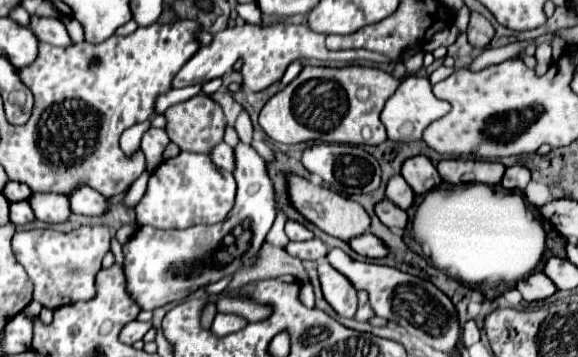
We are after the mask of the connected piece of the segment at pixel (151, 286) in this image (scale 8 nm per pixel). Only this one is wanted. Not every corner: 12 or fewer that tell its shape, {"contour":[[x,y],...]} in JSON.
{"contour":[[234,148],[220,226],[140,226],[126,292],[156,310],[232,276],[276,218],[264,158]]}

